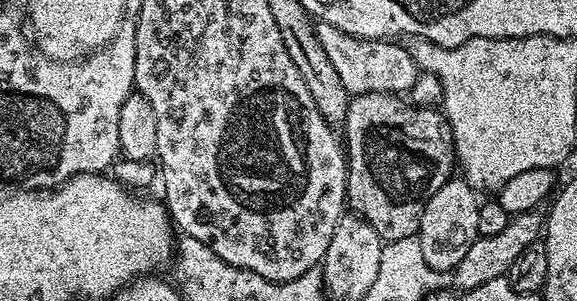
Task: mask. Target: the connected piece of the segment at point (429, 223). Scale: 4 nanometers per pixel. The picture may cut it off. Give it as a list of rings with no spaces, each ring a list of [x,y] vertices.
[[[453,176],[425,204],[425,212],[419,218],[419,233],[417,235],[422,255],[435,271],[450,272],[461,259],[465,252],[469,252],[469,244],[473,244],[479,237],[477,232],[477,212],[480,199],[477,192],[467,183],[462,176]]]

